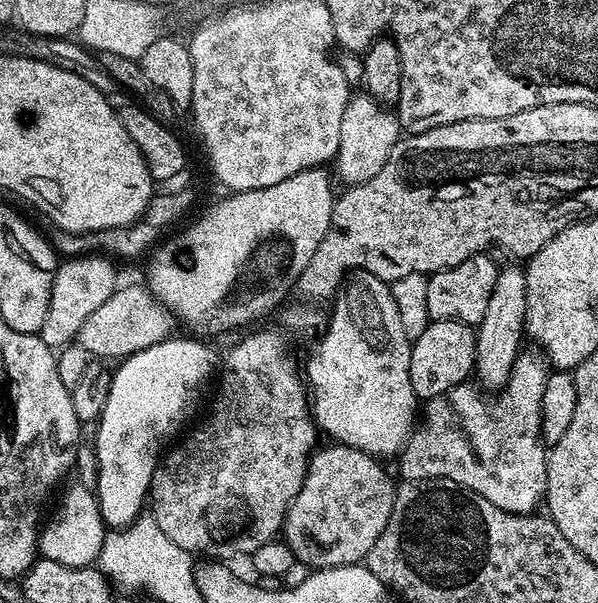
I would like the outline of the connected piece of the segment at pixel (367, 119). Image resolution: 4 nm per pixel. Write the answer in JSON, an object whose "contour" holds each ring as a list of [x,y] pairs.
{"contour":[[[364,91],[354,92],[347,107],[343,107],[343,120],[339,126],[339,151],[335,158],[337,173],[345,180],[344,184],[358,185],[367,183],[367,179],[375,179],[383,163],[387,163],[391,147],[395,147],[402,136],[403,130],[396,112],[390,111]]]}

